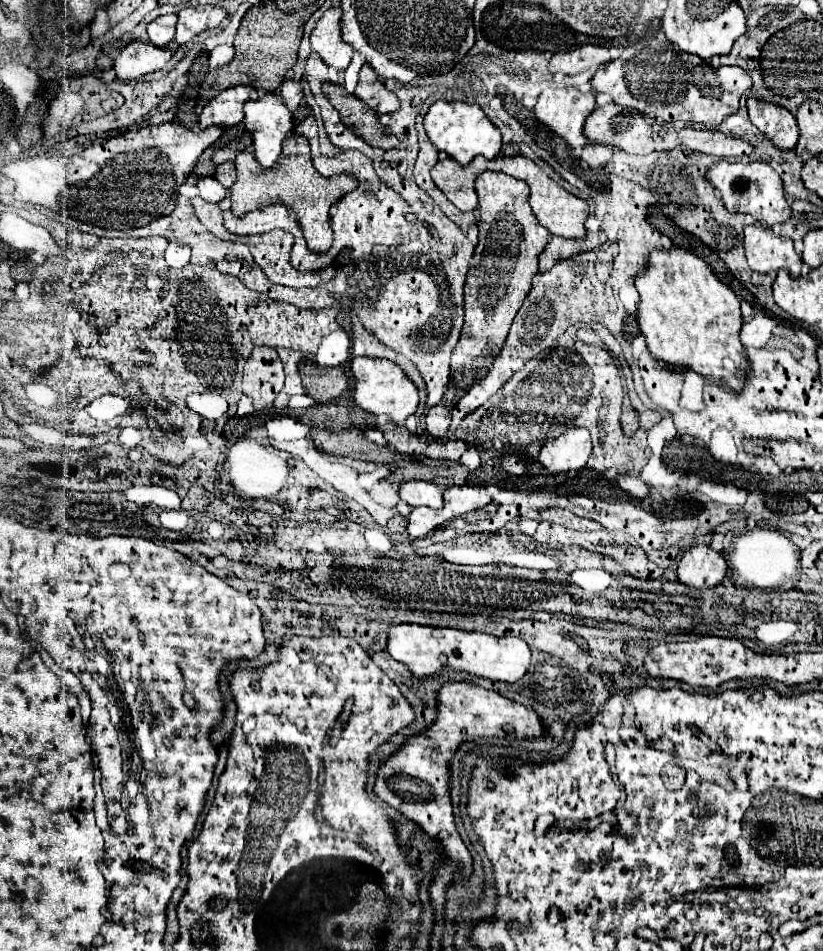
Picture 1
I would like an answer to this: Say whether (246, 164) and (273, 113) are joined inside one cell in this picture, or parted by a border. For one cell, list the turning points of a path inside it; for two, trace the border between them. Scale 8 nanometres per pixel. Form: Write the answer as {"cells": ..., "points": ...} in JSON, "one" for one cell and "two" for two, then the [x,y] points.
{"cells":"two","points":[[251,150],[258,165],[261,165],[264,169],[269,169],[280,157],[282,145],[286,137],[293,132]]}

